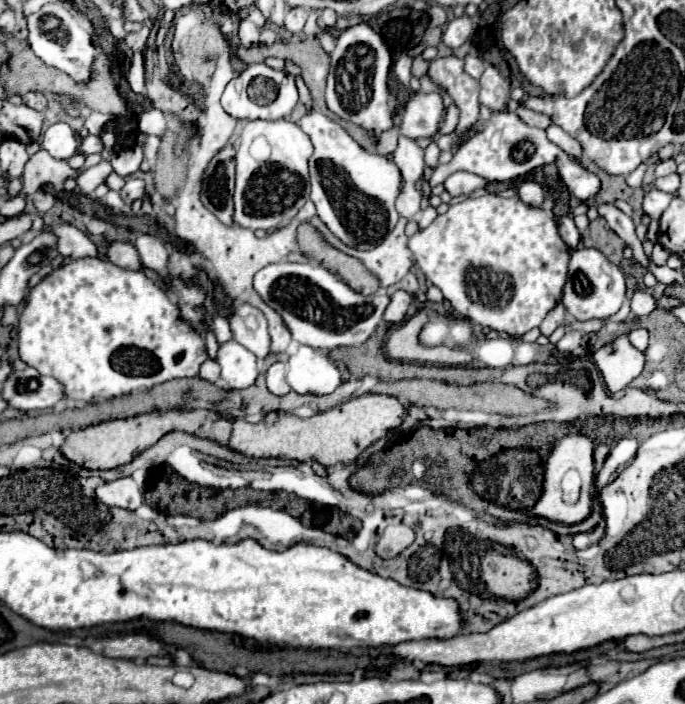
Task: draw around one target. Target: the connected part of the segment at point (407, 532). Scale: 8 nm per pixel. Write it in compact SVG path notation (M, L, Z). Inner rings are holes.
M395 523L383 531L383 535L377 541L375 551L381 559L391 559L391 557L399 555L399 551L407 549L413 543L413 539L415 539L415 533L411 527L407 527L403 523Z

